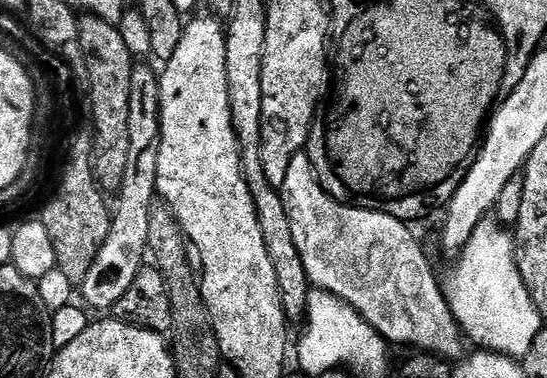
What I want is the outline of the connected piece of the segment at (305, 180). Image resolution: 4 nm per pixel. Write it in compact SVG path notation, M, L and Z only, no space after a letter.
M306 151L298 152L293 162L289 162L281 195L289 218L289 230L293 230L293 246L297 246L307 279L314 287L344 300L392 345L408 344L415 348L411 350L439 356L448 362L464 359L465 340L459 325L455 323L451 307L447 305L444 285L435 277L430 258L423 253L418 238L407 229L410 227L404 221L384 212L352 208L333 199L319 183Z

